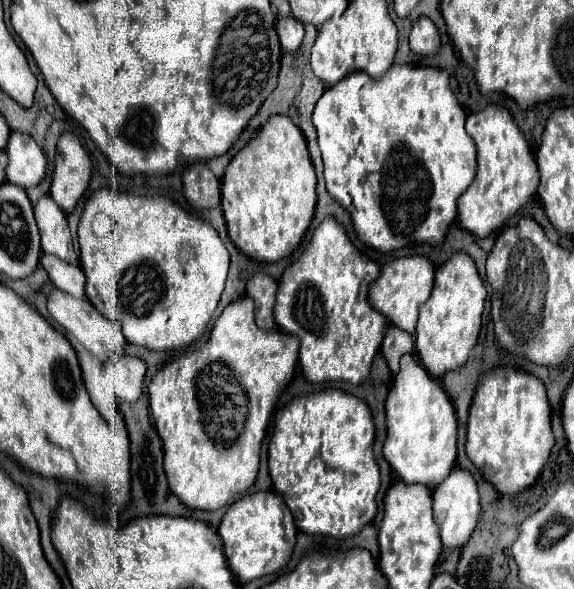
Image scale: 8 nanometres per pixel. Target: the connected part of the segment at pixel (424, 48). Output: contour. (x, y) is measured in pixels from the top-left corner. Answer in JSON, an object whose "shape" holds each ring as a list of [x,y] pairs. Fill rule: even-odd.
{"shape":[[[420,17],[410,33],[410,49],[418,55],[432,57],[440,51],[440,33],[428,17]]]}

